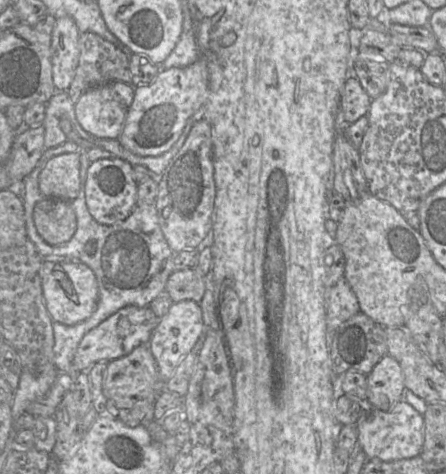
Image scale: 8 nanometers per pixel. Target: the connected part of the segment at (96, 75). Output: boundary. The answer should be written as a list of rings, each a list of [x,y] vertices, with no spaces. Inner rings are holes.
[[[92,32],[80,33],[79,62],[67,90],[73,104],[90,88],[110,82],[131,84],[129,57],[114,44]]]

